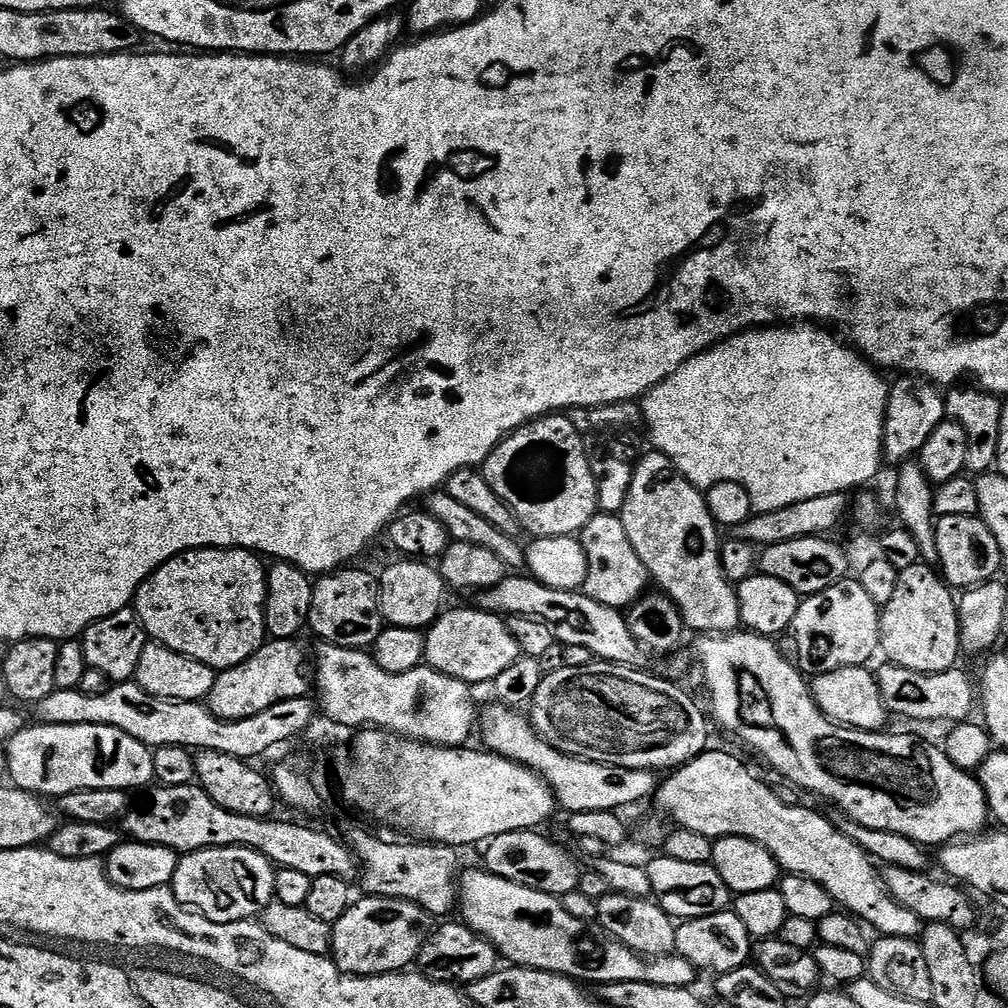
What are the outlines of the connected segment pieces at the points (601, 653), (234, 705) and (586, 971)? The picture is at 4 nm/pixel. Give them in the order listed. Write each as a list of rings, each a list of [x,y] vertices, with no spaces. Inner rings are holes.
[[[508,574],[502,582],[498,582],[498,586],[485,588],[479,593],[478,600],[481,612],[492,612],[501,618],[525,616],[550,626],[554,638],[561,645],[586,646],[597,661],[632,666],[637,663],[636,659],[641,659],[640,647],[628,629],[625,613],[619,608],[594,602],[594,598],[585,596],[583,591],[554,590],[532,579],[531,575]]]
[[[269,639],[246,662],[225,668],[217,675],[206,698],[209,711],[219,720],[245,720],[262,710],[270,710],[286,698],[308,696],[310,692],[310,660],[304,657],[295,639]]]
[[[487,870],[479,871],[465,871],[459,877],[458,916],[488,940],[503,959],[505,956],[509,965],[557,972],[593,986],[610,982],[650,982],[654,986],[679,988],[695,985],[698,969],[686,958],[675,954],[644,956],[603,928],[566,914],[557,897],[530,890],[530,886],[510,882]]]

